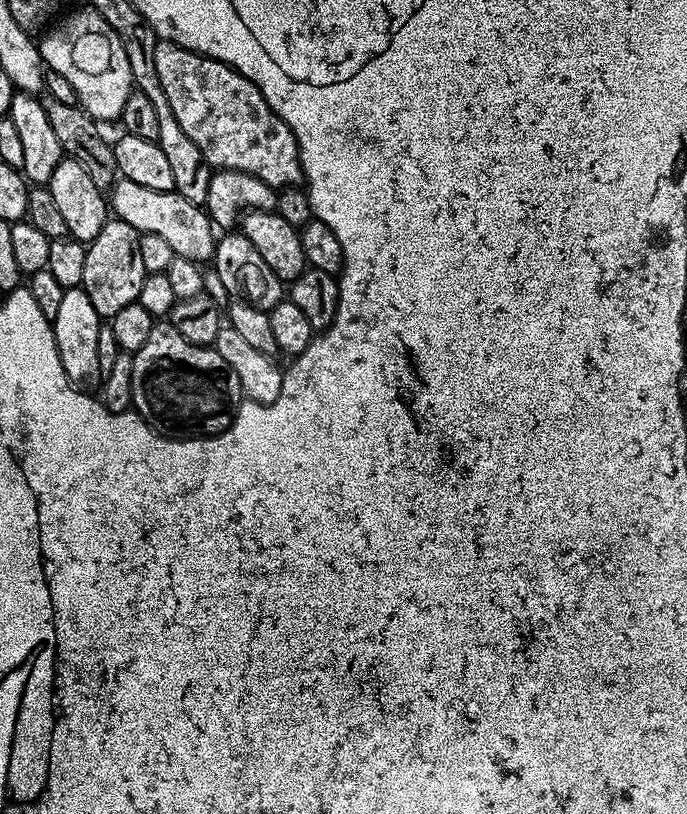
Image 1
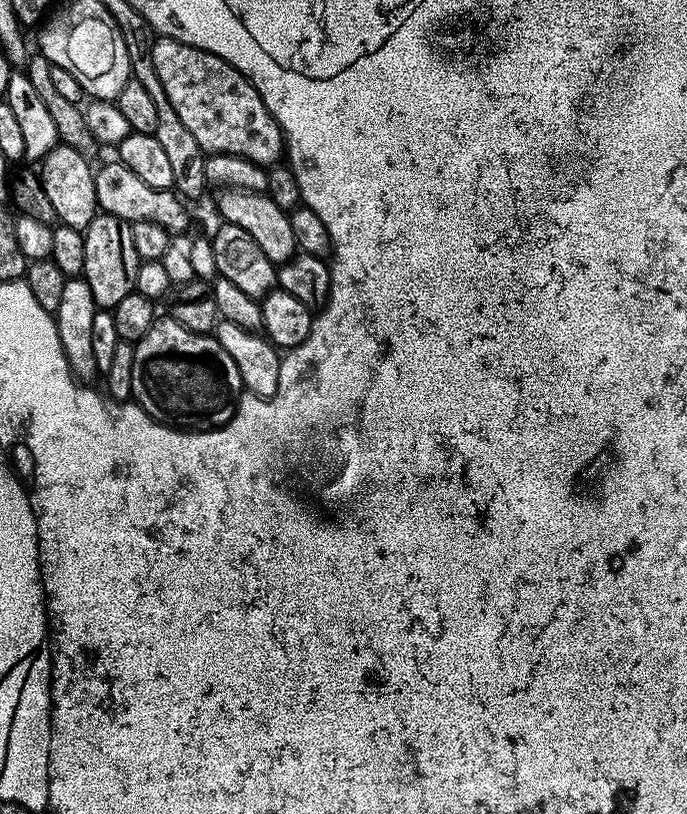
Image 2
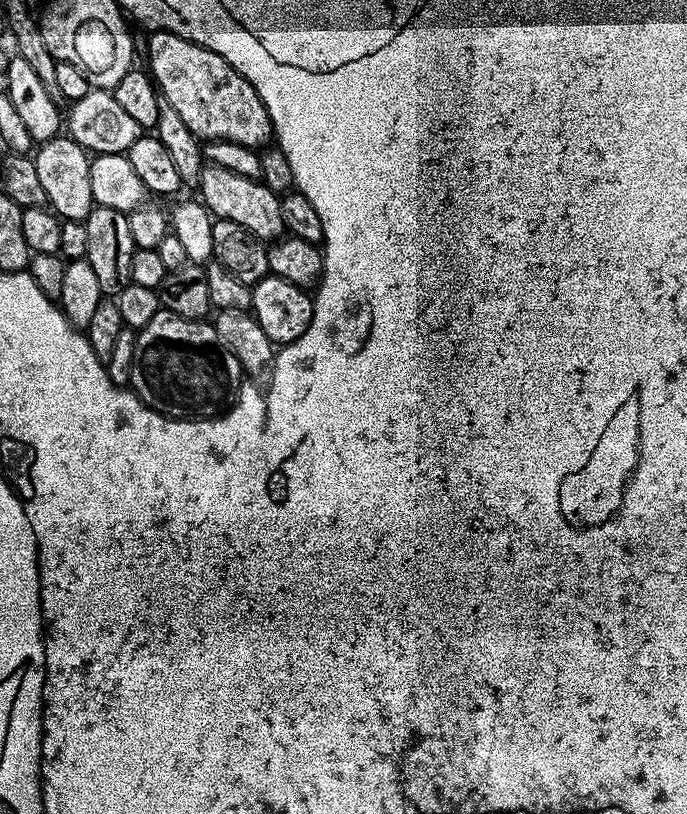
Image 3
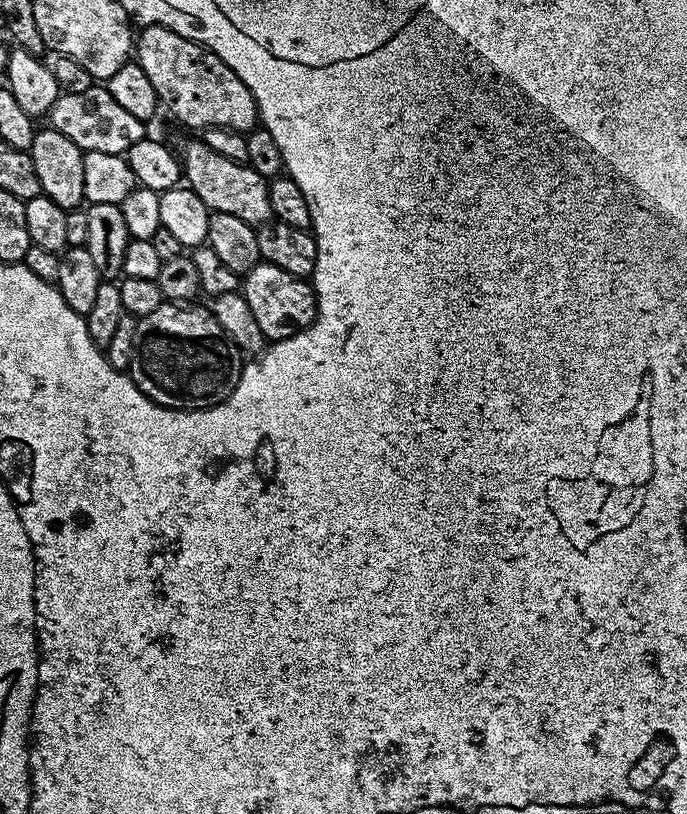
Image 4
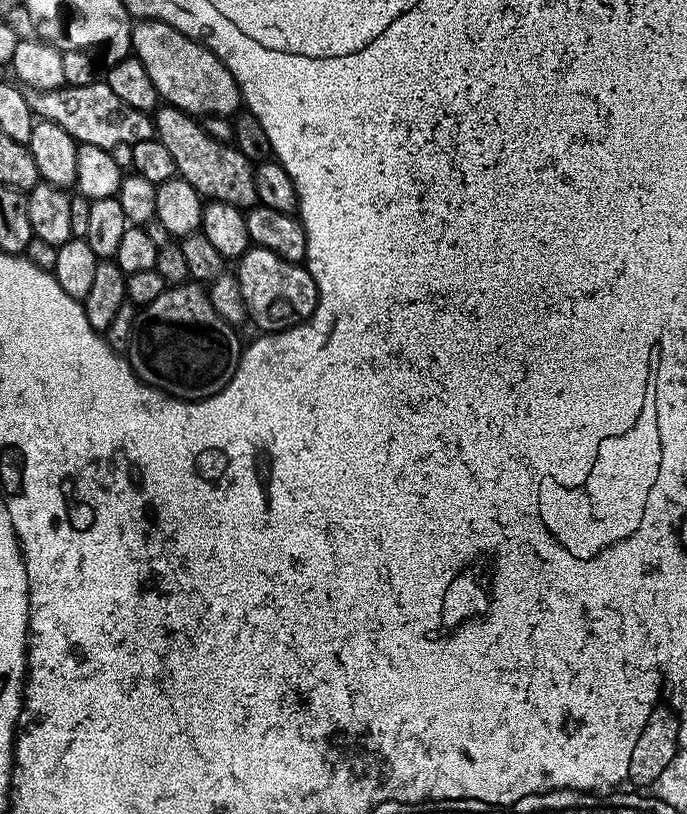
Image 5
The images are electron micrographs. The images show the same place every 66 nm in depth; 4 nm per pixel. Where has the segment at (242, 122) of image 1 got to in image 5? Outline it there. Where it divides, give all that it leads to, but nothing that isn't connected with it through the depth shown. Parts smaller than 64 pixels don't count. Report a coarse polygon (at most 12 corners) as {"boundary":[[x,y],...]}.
{"boundary":[[161,20],[132,52],[165,105],[193,118],[241,111],[234,74]]}

